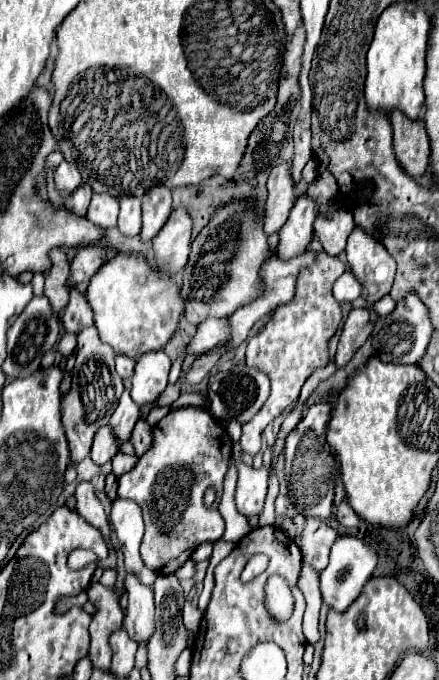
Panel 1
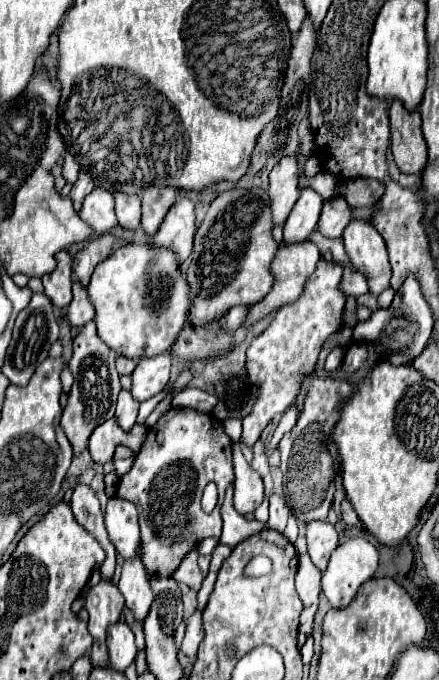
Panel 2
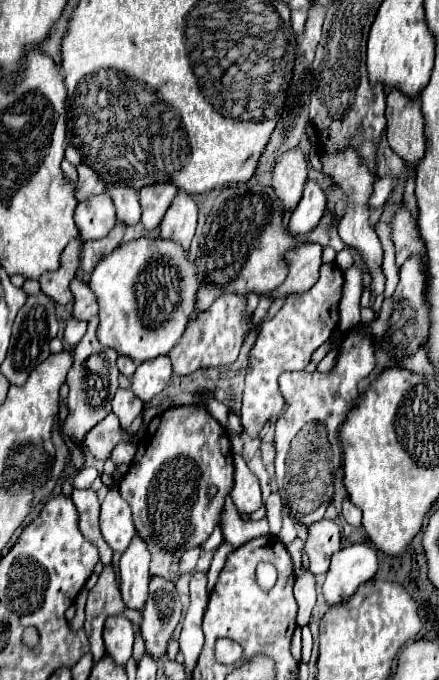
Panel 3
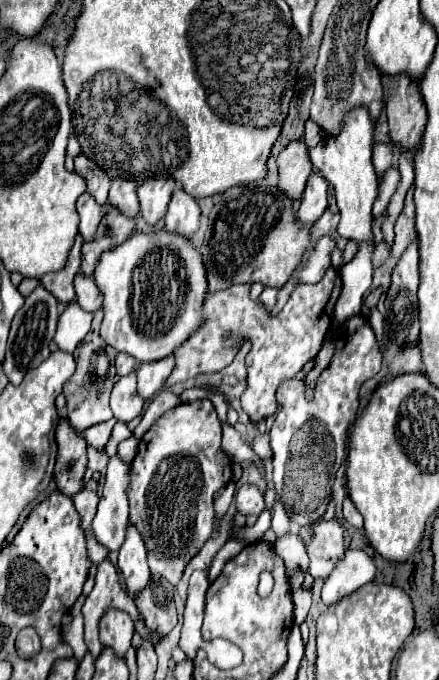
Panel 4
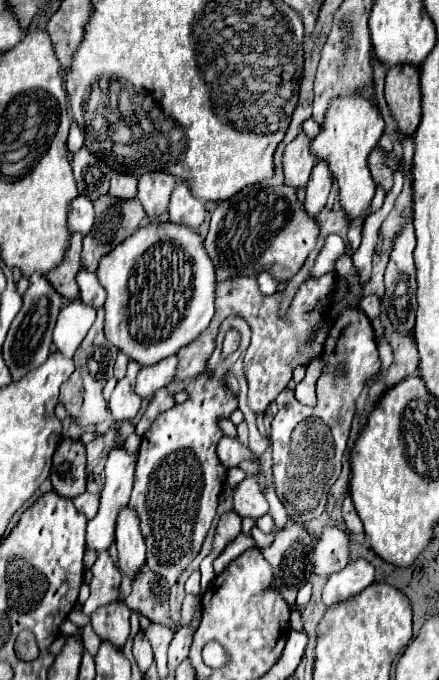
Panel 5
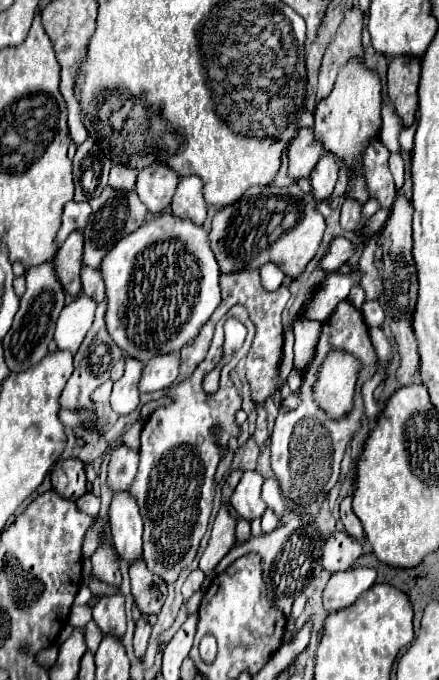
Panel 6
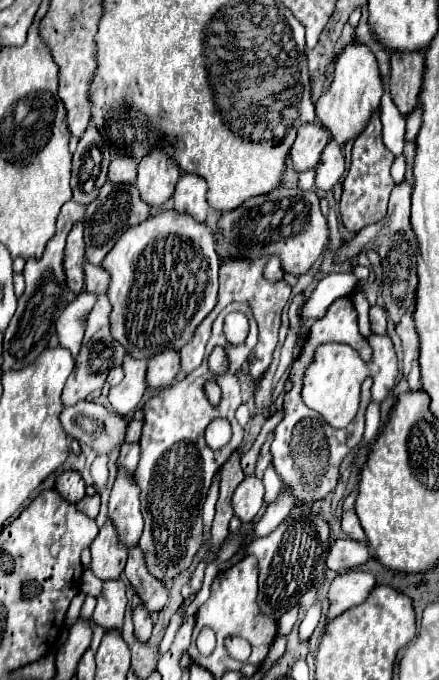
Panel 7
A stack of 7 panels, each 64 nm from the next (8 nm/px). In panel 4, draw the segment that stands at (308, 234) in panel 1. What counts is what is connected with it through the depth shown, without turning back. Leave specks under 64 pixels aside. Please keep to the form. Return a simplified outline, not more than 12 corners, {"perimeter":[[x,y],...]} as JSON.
{"perimeter":[[310,176],[296,220],[310,228],[328,208],[326,180]]}

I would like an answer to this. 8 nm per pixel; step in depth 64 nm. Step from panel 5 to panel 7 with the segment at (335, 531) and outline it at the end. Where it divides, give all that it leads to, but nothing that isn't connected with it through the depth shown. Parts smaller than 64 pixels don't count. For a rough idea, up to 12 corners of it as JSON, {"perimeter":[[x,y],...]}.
{"perimeter":[[350,538],[332,542],[326,566],[338,574],[364,564],[368,546]]}

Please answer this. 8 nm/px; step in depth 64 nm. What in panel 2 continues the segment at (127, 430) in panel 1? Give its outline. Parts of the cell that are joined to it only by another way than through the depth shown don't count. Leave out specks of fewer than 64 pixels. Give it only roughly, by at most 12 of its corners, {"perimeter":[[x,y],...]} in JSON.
{"perimeter":[[128,390],[118,394],[116,422],[124,432],[136,424],[138,402]]}

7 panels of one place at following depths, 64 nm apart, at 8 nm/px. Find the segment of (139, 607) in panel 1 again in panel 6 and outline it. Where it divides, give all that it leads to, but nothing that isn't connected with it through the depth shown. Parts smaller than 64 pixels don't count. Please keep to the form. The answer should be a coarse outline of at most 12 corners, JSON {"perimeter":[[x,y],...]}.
{"perimeter":[[130,492],[110,504],[114,548],[142,558],[142,516]]}

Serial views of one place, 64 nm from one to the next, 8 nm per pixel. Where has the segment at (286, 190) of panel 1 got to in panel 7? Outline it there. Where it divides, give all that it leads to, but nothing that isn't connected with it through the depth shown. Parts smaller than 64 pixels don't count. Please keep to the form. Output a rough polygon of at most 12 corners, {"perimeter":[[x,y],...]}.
{"perimeter":[[304,124],[290,148],[294,170],[316,168],[328,130]]}

